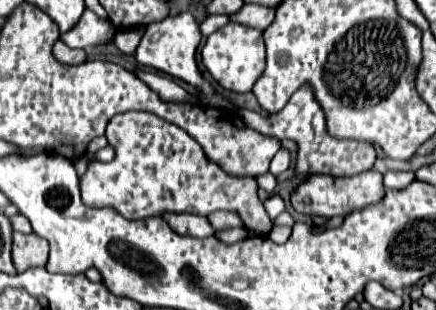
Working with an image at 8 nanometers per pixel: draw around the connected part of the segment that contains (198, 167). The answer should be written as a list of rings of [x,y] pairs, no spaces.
[[[128,111],[108,123],[106,139],[114,147],[116,157],[110,163],[88,163],[80,179],[84,205],[110,205],[128,219],[162,217],[164,213],[210,215],[224,209],[238,213],[248,229],[264,231],[264,235],[272,229],[256,193],[259,186],[255,177],[226,175],[180,127],[144,111]]]

